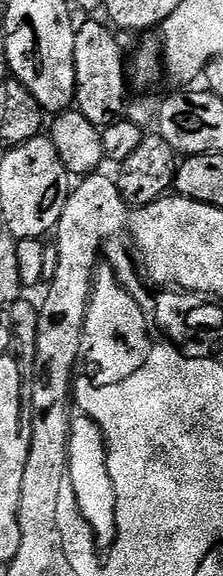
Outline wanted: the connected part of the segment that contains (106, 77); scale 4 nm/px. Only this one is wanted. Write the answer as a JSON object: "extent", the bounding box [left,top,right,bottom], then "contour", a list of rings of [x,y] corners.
{"extent":[74,19,130,127],"contour":[[[96,19],[85,20],[88,22],[84,26],[81,24],[77,28],[76,38],[74,39],[74,71],[76,72],[75,108],[83,117],[90,119],[90,123],[94,123],[97,127],[107,127],[121,120],[122,114],[129,104],[128,81],[130,85],[130,73],[129,70],[128,73],[124,70],[124,53],[120,50],[119,39],[115,37],[117,34],[103,20],[101,20],[102,22],[92,20]]]}

